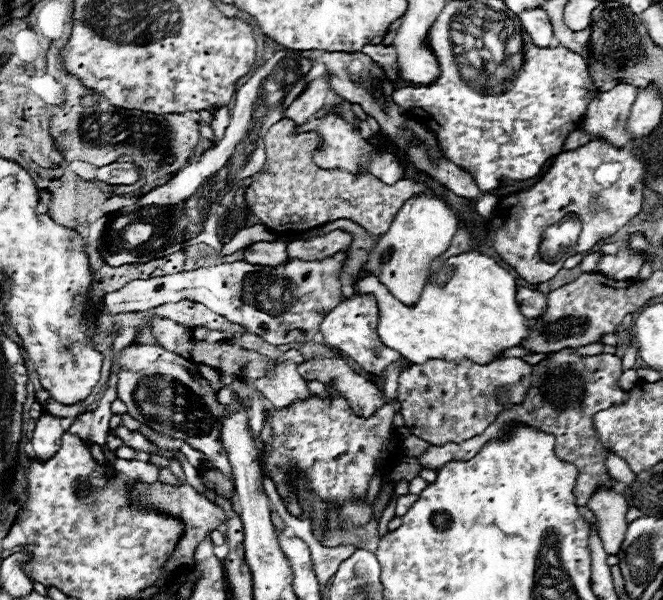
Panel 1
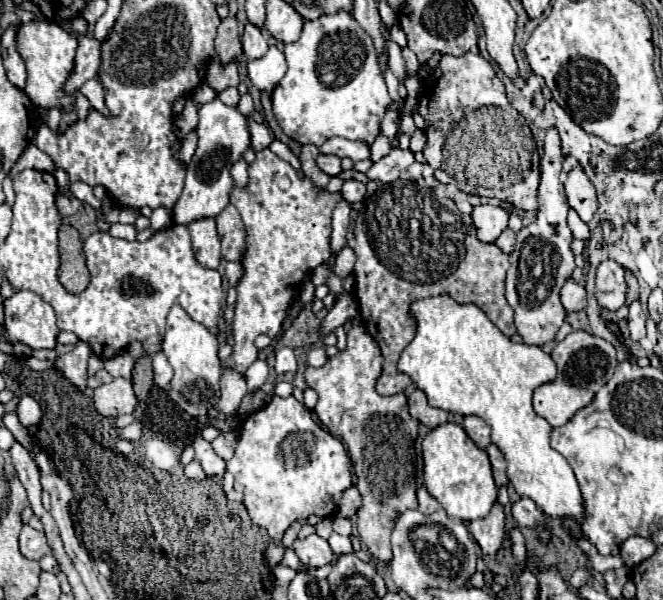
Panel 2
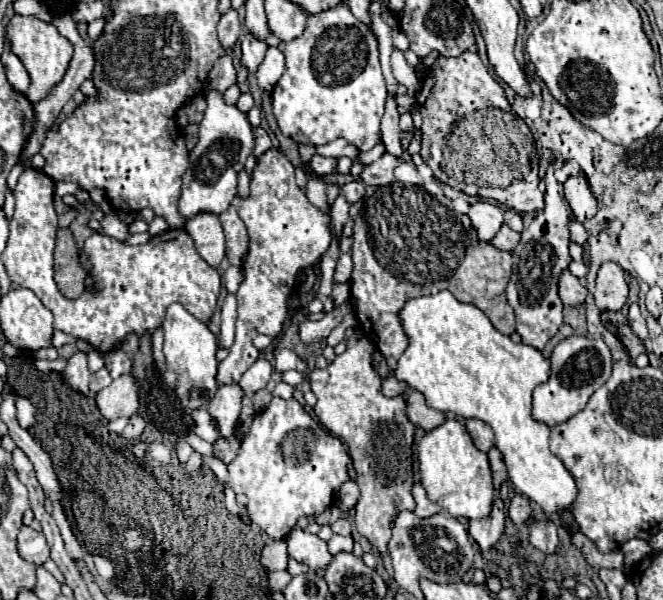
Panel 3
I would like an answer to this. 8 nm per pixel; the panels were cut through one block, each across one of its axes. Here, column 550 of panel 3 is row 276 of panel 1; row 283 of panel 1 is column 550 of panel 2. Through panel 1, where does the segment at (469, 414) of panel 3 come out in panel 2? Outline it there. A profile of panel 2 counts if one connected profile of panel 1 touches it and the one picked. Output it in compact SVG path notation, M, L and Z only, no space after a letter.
M448 294L422 298L410 304L410 316L414 318L416 336L404 348L398 372L410 376L416 388L420 388L430 406L452 412L456 416L478 416L492 428L492 442L500 448L508 462L508 480L516 488L520 496L528 496L536 502L536 506L556 518L572 516L576 520L582 518L582 496L574 472L564 456L550 448L550 430L552 426L540 418L532 408L532 392L556 376L556 364L552 358L538 346L514 344L508 336L504 336L488 316L474 304L458 304Z

